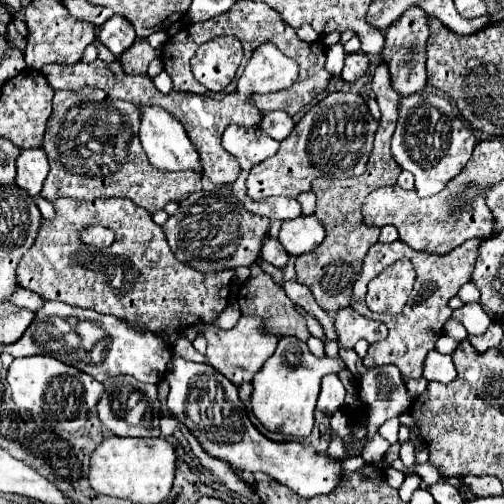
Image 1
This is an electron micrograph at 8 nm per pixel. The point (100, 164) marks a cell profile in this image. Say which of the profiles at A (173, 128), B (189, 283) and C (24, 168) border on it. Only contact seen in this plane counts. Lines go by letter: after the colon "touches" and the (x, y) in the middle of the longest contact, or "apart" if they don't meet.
A: touches (146, 154)
B: touches (106, 198)
C: touches (48, 170)

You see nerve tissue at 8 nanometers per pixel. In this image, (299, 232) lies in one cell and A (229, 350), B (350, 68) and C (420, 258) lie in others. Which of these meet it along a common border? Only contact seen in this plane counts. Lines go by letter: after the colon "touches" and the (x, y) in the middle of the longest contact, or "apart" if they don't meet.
A: apart
B: apart
C: apart

